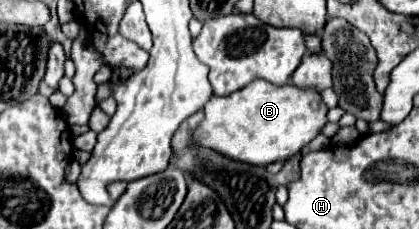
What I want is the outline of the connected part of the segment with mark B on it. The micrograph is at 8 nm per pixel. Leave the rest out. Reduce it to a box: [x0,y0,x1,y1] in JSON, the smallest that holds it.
[195,80,327,166]

